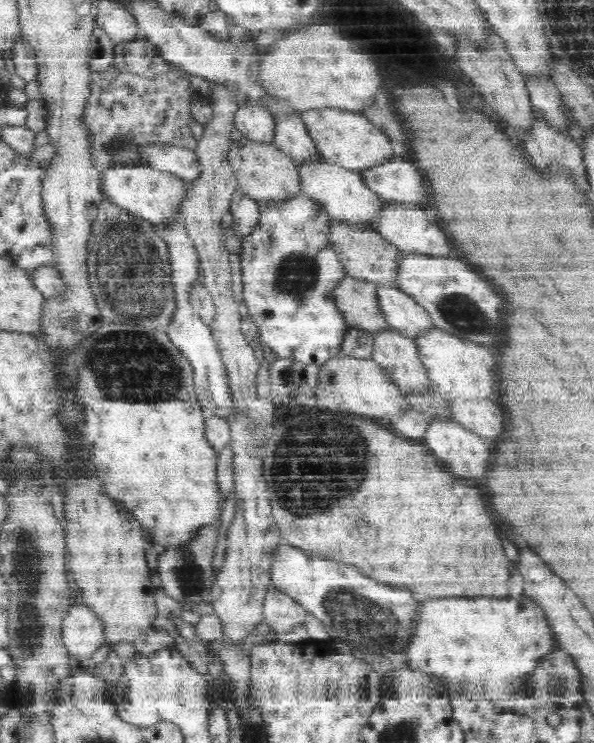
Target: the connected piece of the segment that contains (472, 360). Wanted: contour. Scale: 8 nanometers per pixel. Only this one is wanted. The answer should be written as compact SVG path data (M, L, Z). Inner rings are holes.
M438 328L415 340L418 343L421 359L427 368L431 382L436 390L447 398L496 398L496 354L490 348L460 340Z

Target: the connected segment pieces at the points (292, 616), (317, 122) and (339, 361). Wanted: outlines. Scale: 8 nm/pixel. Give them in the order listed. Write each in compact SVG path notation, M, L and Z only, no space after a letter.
M271 587L265 596L263 621L266 621L273 633L292 632L294 628L303 625L307 614L304 605L275 587Z
M321 108L303 111L301 120L314 139L322 160L351 171L365 171L387 163L398 154L397 144L385 136L362 113L348 109Z
M340 354L320 367L318 386L314 390L314 396L305 406L348 410L374 418L399 417L410 407L408 394L403 392L398 382L373 358L358 359Z

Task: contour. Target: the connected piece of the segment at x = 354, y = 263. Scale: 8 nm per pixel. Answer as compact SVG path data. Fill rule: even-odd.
M334 220L331 228L331 239L348 275L374 282L380 287L396 286L400 263L407 254L386 240L383 234L374 229L360 229Z

